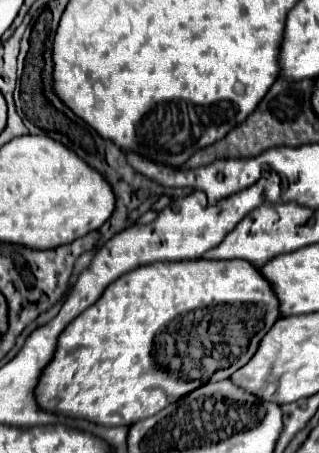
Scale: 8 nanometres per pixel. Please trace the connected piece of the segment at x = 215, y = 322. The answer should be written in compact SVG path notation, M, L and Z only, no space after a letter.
M184 259L138 267L108 285L104 295L60 335L54 359L36 387L42 409L100 425L132 425L200 385L230 379L256 353L264 335L282 317L270 281L248 261Z

